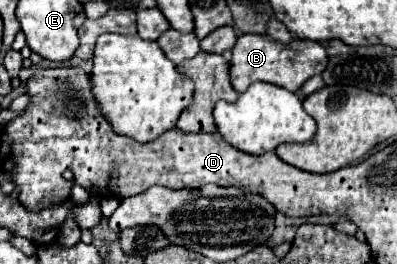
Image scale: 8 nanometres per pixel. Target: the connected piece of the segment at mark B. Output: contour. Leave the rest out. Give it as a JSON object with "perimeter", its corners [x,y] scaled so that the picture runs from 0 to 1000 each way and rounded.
{"perimeter":[[[620,125],[620,133],[605,133],[594,170],[584,178],[579,307],[599,352],[615,352],[625,337],[625,322],[640,307],[705,322],[705,330],[746,352],[766,322],[766,307],[776,307],[791,284],[806,284],[821,261],[821,239],[826,239],[826,208],[821,208],[821,178],[811,163],[741,148],[736,163],[715,170],[705,155],[680,148],[675,133]]]}

